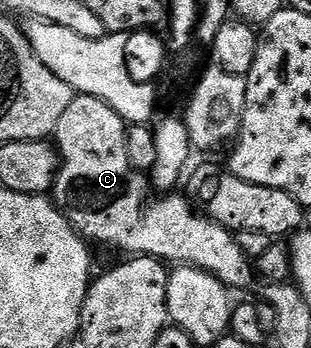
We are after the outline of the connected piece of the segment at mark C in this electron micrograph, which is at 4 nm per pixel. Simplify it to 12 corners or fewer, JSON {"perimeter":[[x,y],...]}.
{"perimeter":[[73,95],[50,193],[85,241],[254,280],[235,235],[183,195],[148,200],[125,121]]}

